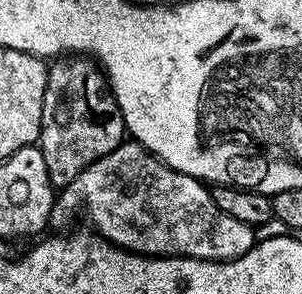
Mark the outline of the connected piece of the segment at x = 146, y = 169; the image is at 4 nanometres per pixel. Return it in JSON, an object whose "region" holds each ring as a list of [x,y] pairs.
{"region":[[[124,143],[118,145],[109,155],[97,159],[73,183],[62,186],[56,196],[51,212],[50,228],[63,231],[67,224],[87,208],[91,221],[99,236],[112,241],[131,253],[141,253],[145,257],[196,257],[202,261],[231,261],[245,255],[255,246],[255,230],[250,225],[240,223],[217,207],[211,198],[211,189],[196,177],[185,175],[176,169],[170,169],[164,161],[151,156],[142,145]]]}

